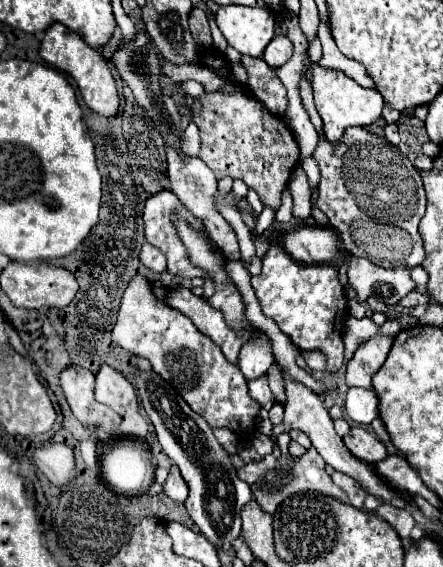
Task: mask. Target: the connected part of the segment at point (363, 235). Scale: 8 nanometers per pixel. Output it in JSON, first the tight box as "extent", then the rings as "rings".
{"extent":[298,54,426,268],"rings":[[[306,54],[298,88],[302,106],[318,132],[318,146],[312,154],[322,172],[316,202],[318,208],[328,216],[330,228],[336,230],[342,248],[348,254],[368,258],[382,268],[420,266],[426,258],[422,236],[418,232],[418,224],[426,210],[420,172],[408,156],[392,146],[384,136],[372,134],[366,128],[346,128],[340,144],[328,144],[328,140],[324,140],[320,116],[312,104],[312,86],[306,78],[308,66],[310,58]]]}

